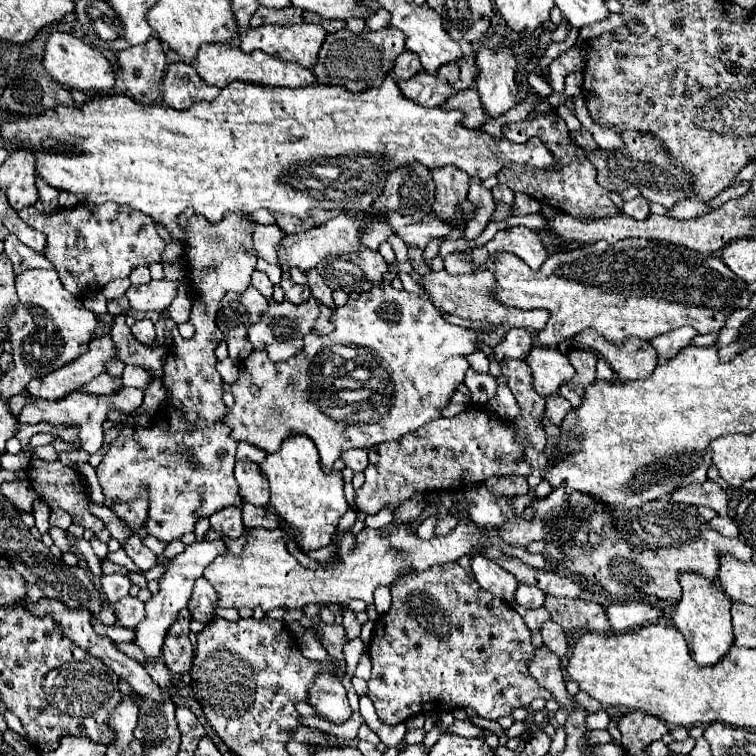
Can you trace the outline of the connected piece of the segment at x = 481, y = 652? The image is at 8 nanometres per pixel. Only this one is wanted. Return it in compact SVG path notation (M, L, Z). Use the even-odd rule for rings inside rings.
M435 565L417 575L403 575L393 583L391 595L393 605L375 621L375 633L369 643L373 671L367 695L383 723L397 725L419 713L445 713L457 707L471 707L483 719L499 719L511 715L515 707L529 705L537 697L545 701L555 699L527 671L527 661L533 657L535 647L521 615L505 601L481 589L461 565Z

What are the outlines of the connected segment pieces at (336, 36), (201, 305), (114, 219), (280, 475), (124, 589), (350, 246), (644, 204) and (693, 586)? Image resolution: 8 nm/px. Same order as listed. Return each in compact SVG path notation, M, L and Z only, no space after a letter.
M385 27L381 31L369 33L351 33L347 29L331 33L325 37L319 57L315 61L313 75L321 85L343 85L351 91L379 87L385 77L391 73L395 59L405 51L405 35L395 27Z
M185 211L179 219L179 227L185 231L185 259L189 265L189 283L195 295L191 307L191 319L195 327L193 339L183 339L173 327L173 349L165 359L165 389L167 407L161 423L149 427L137 427L133 439L117 437L103 461L97 467L99 485L105 497L117 503L143 497L143 485L149 487L149 517L145 521L147 531L169 543L185 533L193 533L195 523L201 517L209 517L227 505L241 505L239 487L233 477L237 443L231 439L229 427L221 417L229 413L223 403L223 379L217 373L215 347L223 341L223 333L217 329L215 315L219 301L227 289L243 291L249 287L251 273L257 265L257 253L253 253L253 225L255 221L243 213L225 213L223 221L209 223L191 211Z
M79 203L73 209L59 209L55 213L39 213L33 205L19 211L21 221L29 227L45 233L45 257L57 269L61 283L75 297L83 297L83 293L95 289L99 281L105 285L111 279L129 277L131 271L139 265L151 265L161 261L161 253L165 249L165 241L157 235L155 223L151 217L137 213L135 209L103 203Z
M301 433L285 439L277 453L269 453L259 465L261 475L269 481L273 511L297 529L303 551L327 547L333 541L339 519L349 509L341 473L325 473L319 465L319 453L313 441Z
M113 573L113 575L105 575L101 577L101 587L103 587L103 593L107 595L109 603L115 603L123 597L129 595L129 587L131 587L131 581L127 575L121 575L121 573Z
M339 213L337 217L329 219L327 223L313 227L305 233L295 233L295 235L287 235L287 239L283 241L279 253L281 253L281 269L289 271L291 267L299 267L303 271L313 269L323 257L333 255L333 253L351 253L359 249L359 239L357 239L357 229L363 225L363 213L359 213L357 217L347 217L345 213Z
M639 195L639 197L635 197L635 199L631 199L631 201L627 201L623 205L623 213L629 215L629 217L633 217L633 219L639 219L639 221L647 219L649 217L649 201L645 201Z
M685 573L681 575L681 587L683 587L683 597L675 607L673 621L675 627L685 635L685 641L689 645L691 657L695 659L697 665L713 665L721 661L727 651L731 649L733 641L733 623L731 623L731 601L727 595L715 587L713 581L697 575L697 573Z

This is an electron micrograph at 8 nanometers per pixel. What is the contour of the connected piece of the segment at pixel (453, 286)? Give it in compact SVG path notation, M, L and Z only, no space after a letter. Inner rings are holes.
M475 267L473 273L463 273L463 275L449 275L445 269L441 271L429 271L427 275L421 277L421 287L425 289L425 295L429 301L443 313L459 315L463 319L473 319L473 321L487 321L495 325L505 325L505 327L523 327L523 329L543 329L549 313L545 309L531 309L531 311L521 311L503 303L497 303L493 297L493 273L489 273L483 267Z

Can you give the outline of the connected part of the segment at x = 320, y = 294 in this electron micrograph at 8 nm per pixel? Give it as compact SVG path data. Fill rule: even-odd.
M309 271L309 287L311 287L311 293L323 303L327 305L331 311L337 309L335 301L333 301L333 289L323 281L323 277L317 273L317 271Z

